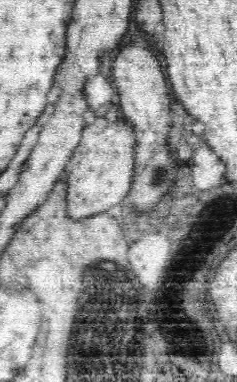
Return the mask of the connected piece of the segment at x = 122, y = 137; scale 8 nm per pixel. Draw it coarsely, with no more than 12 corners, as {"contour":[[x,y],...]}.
{"contour":[[94,120],[66,166],[74,219],[129,194],[135,128]]}

